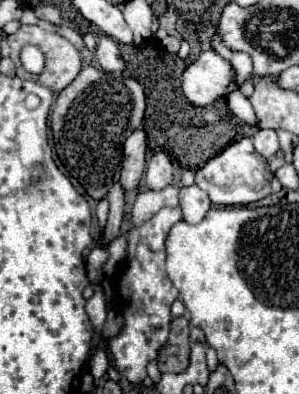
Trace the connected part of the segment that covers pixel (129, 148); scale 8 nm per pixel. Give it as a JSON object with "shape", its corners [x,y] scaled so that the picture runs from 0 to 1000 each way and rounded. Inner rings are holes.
{"shape":[[[465,325],[452,330],[411,376],[411,426],[405,426],[405,472],[418,482],[458,482],[478,431],[485,431],[485,381],[492,381],[492,350],[485,335]]]}

